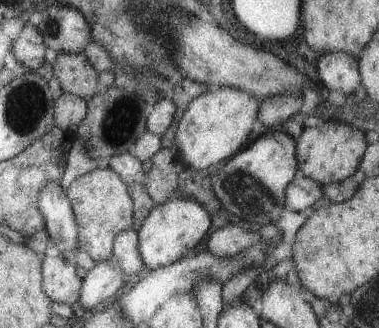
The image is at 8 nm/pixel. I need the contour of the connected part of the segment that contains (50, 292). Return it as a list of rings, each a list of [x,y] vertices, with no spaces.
[[[43,256],[41,263],[42,289],[49,299],[58,301],[58,303],[66,303],[71,307],[77,308],[77,301],[81,290],[82,279],[78,277],[76,265],[62,256]]]

